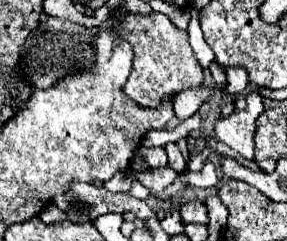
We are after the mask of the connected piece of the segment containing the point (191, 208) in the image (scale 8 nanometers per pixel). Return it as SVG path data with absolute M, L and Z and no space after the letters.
M190 201L190 203L180 205L180 217L182 217L184 225L188 225L188 223L202 223L202 225L206 225L208 223L206 205L200 203L200 201Z

